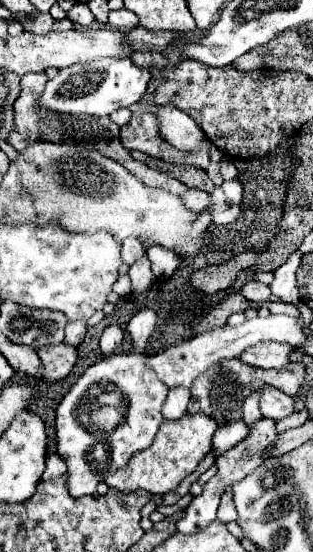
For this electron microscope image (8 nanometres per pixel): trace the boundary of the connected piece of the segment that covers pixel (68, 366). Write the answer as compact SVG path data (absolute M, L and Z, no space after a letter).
M65 343L53 345L53 347L39 347L37 353L43 365L41 377L47 381L65 379L77 361L77 351Z

